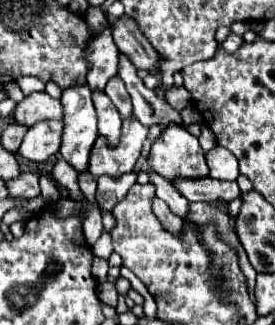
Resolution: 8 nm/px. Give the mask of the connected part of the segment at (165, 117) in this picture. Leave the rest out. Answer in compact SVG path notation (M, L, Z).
M119 52L119 78L125 82L125 86L127 86L127 92L131 94L131 102L133 102L133 114L145 124L145 126L153 126L153 124L161 124L163 128L169 124L169 122L179 122L179 124L183 124L181 120L179 120L179 112L177 110L171 110L171 106L169 104L165 104L165 102L161 102L157 96L155 96L155 92L153 90L149 90L145 84L143 84L143 80L137 76L137 68L133 66L133 62L123 54L123 52Z

